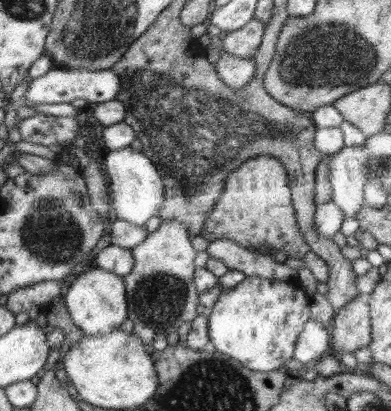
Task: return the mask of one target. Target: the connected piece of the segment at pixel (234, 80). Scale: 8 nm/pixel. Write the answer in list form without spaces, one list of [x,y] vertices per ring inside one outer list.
[[[222,51],[214,63],[217,75],[232,90],[241,89],[255,75],[255,62],[251,58],[240,58]]]

